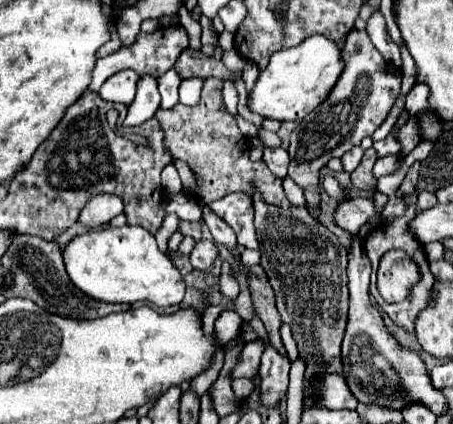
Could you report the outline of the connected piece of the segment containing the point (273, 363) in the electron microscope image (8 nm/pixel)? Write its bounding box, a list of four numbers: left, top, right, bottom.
[250,316,290,404]

